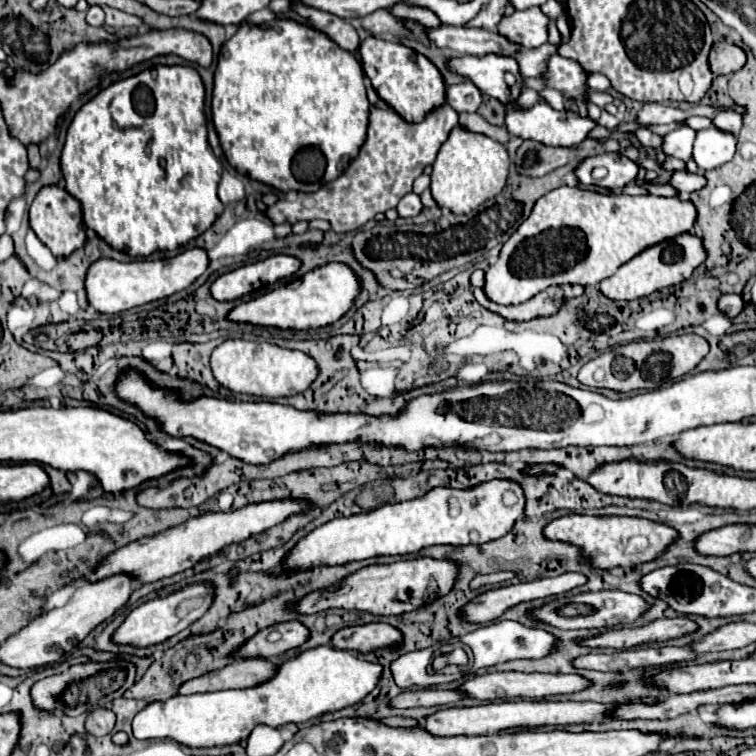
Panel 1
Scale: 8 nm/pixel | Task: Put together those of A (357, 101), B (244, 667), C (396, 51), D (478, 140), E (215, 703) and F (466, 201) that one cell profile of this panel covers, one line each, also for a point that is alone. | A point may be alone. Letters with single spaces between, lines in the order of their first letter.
A
B
C
D F
E

